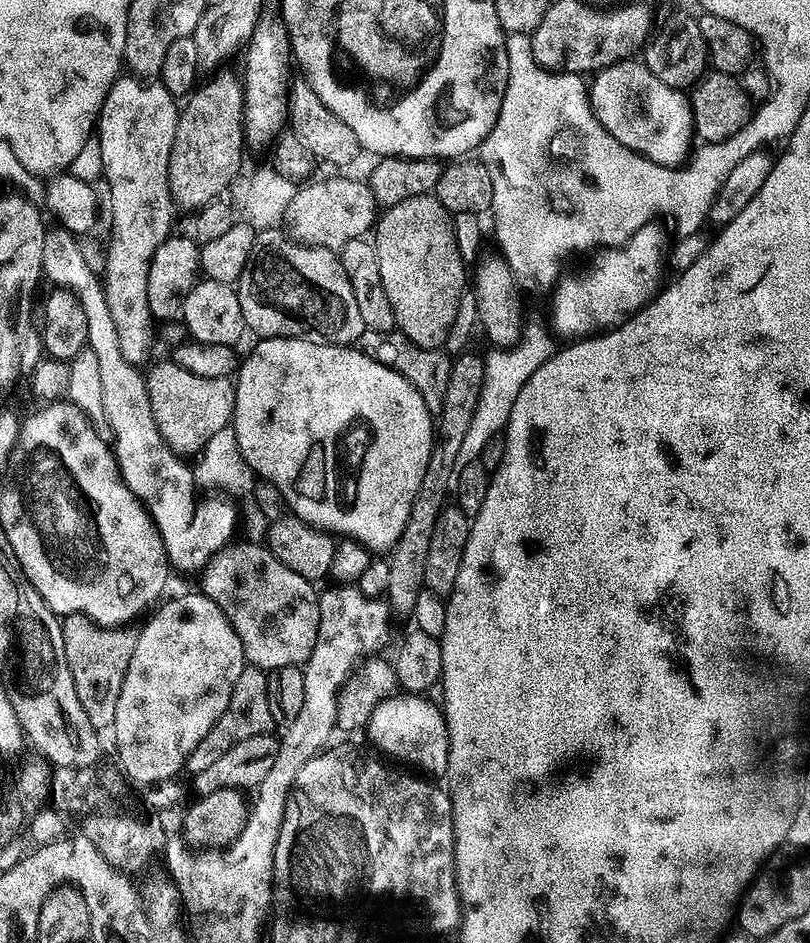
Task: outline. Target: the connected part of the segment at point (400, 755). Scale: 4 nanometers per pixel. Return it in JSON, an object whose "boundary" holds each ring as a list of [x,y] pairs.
{"boundary":[[[385,695],[370,714],[366,732],[369,738],[385,752],[383,753],[385,757],[393,756],[394,759],[401,760],[401,762],[396,761],[401,765],[413,764],[414,767],[421,768],[421,770],[416,770],[431,774],[433,777],[440,775],[443,777],[448,771],[448,759],[450,758],[448,727],[444,721],[441,705],[433,702],[427,695]]]}

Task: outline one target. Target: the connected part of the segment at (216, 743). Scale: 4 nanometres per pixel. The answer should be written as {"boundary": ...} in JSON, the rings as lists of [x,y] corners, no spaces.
{"boundary":[[[246,666],[242,674],[238,674],[238,682],[234,682],[234,690],[230,693],[230,702],[226,705],[226,710],[222,710],[222,718],[210,726],[210,734],[194,746],[194,754],[190,754],[186,765],[189,773],[195,774],[198,770],[206,770],[210,762],[222,758],[234,742],[243,742],[245,738],[254,738],[255,736],[266,736],[273,731],[274,725],[270,718],[270,705],[266,694],[266,682],[268,681],[268,672],[263,668],[255,666]]]}

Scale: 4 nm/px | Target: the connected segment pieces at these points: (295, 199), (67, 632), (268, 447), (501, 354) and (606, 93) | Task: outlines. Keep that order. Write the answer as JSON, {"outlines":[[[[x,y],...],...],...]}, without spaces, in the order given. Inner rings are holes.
{"outlines":[[[[332,176],[329,180],[315,180],[297,187],[300,189],[293,194],[292,201],[283,205],[282,224],[291,239],[315,248],[338,250],[346,246],[346,242],[367,237],[373,231],[378,219],[378,205],[363,179]]],[[[82,614],[65,616],[60,625],[66,666],[70,666],[70,678],[74,678],[74,690],[82,702],[82,710],[86,710],[86,718],[90,718],[97,730],[111,729],[118,714],[118,694],[122,694],[122,682],[134,654],[137,633],[127,632],[129,629],[124,626],[95,624]]],[[[260,338],[255,343],[252,353],[245,360],[243,357],[234,376],[236,401],[231,426],[237,432],[237,442],[243,458],[257,477],[274,482],[274,486],[282,490],[285,505],[290,509],[291,515],[319,528],[321,532],[359,540],[376,554],[384,554],[395,548],[402,530],[406,530],[406,518],[410,518],[410,506],[414,506],[414,498],[422,486],[434,443],[434,416],[429,412],[426,402],[422,402],[422,394],[418,394],[418,390],[414,390],[414,386],[410,386],[410,382],[406,382],[402,374],[374,362],[374,358],[370,358],[356,346],[319,344],[294,338]]],[[[525,323],[524,334],[517,342],[516,347],[511,350],[492,350],[484,356],[484,373],[482,374],[482,390],[478,394],[478,406],[474,406],[474,416],[470,418],[470,428],[466,430],[466,438],[462,442],[462,446],[458,449],[458,458],[456,459],[457,469],[464,468],[468,464],[475,464],[484,455],[484,449],[488,447],[489,441],[495,439],[497,434],[503,433],[508,427],[508,419],[510,418],[510,410],[514,406],[514,398],[518,398],[518,390],[522,390],[522,386],[526,386],[526,382],[530,378],[530,374],[534,374],[534,370],[538,370],[538,366],[542,366],[542,362],[546,362],[556,351],[558,344],[554,339],[553,333],[547,327],[545,329],[540,324]]],[[[635,59],[618,61],[591,77],[586,99],[596,120],[622,146],[667,168],[685,163],[693,147],[692,105],[683,91],[666,86]],[[689,147],[689,148],[688,148]]]]}

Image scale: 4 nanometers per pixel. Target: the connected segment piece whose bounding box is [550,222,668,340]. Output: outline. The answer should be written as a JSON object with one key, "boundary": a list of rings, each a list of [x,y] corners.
{"boundary":[[[656,222],[647,224],[640,227],[625,244],[601,249],[588,270],[574,277],[563,277],[555,285],[550,326],[558,336],[560,334],[570,340],[589,335],[593,331],[592,326],[598,330],[611,329],[623,323],[633,312],[640,311],[657,295],[668,244],[658,225]]]}

